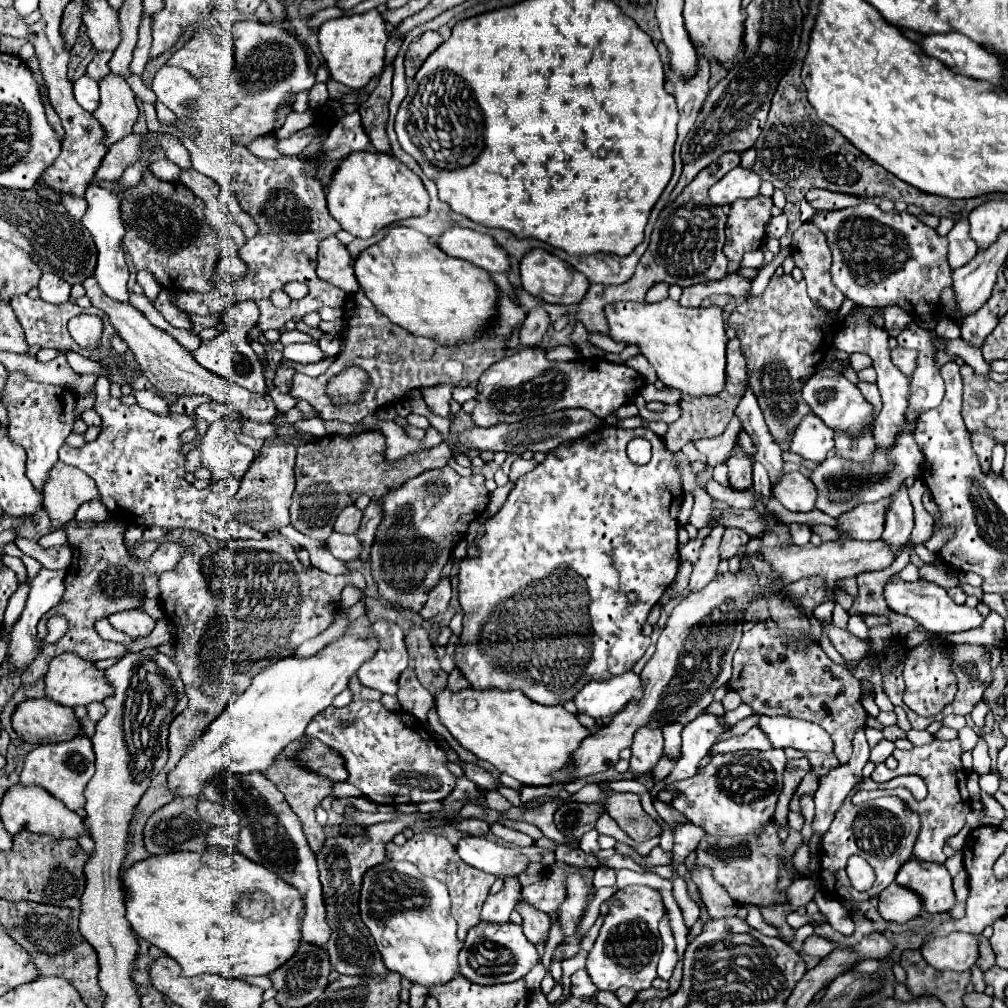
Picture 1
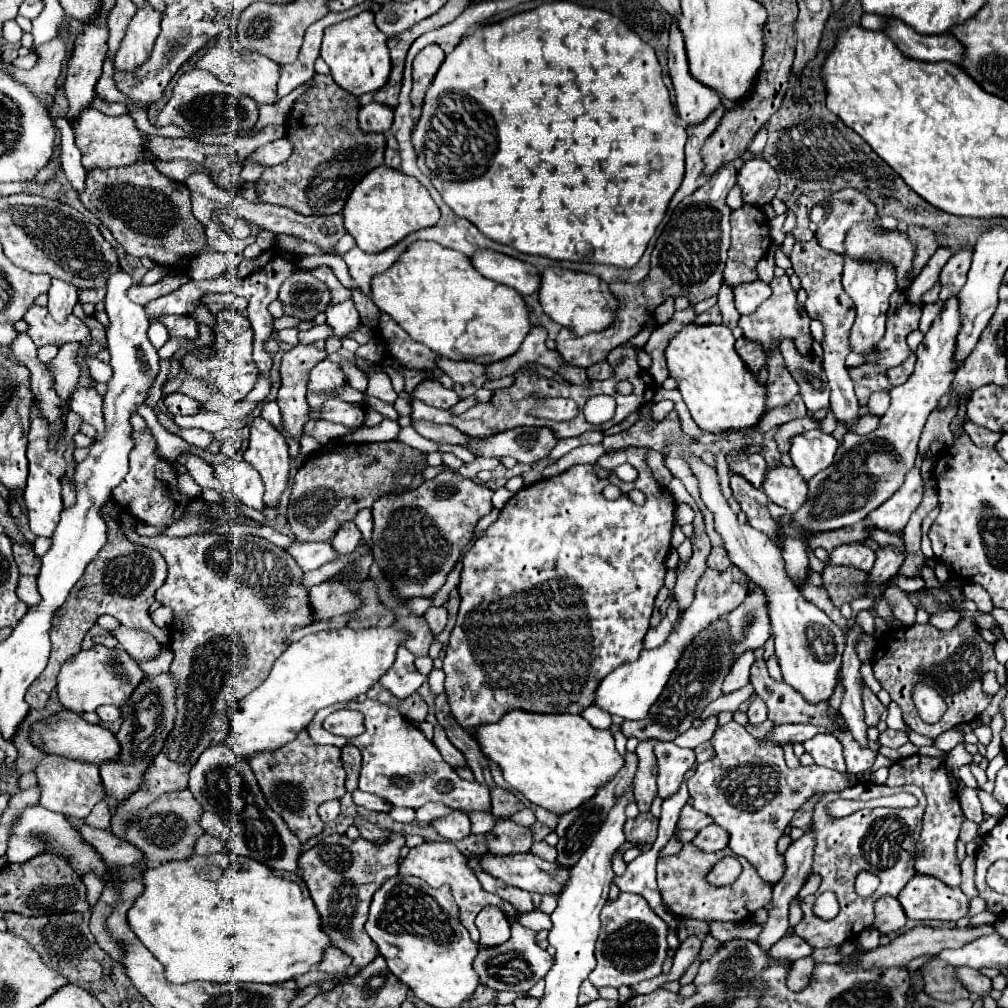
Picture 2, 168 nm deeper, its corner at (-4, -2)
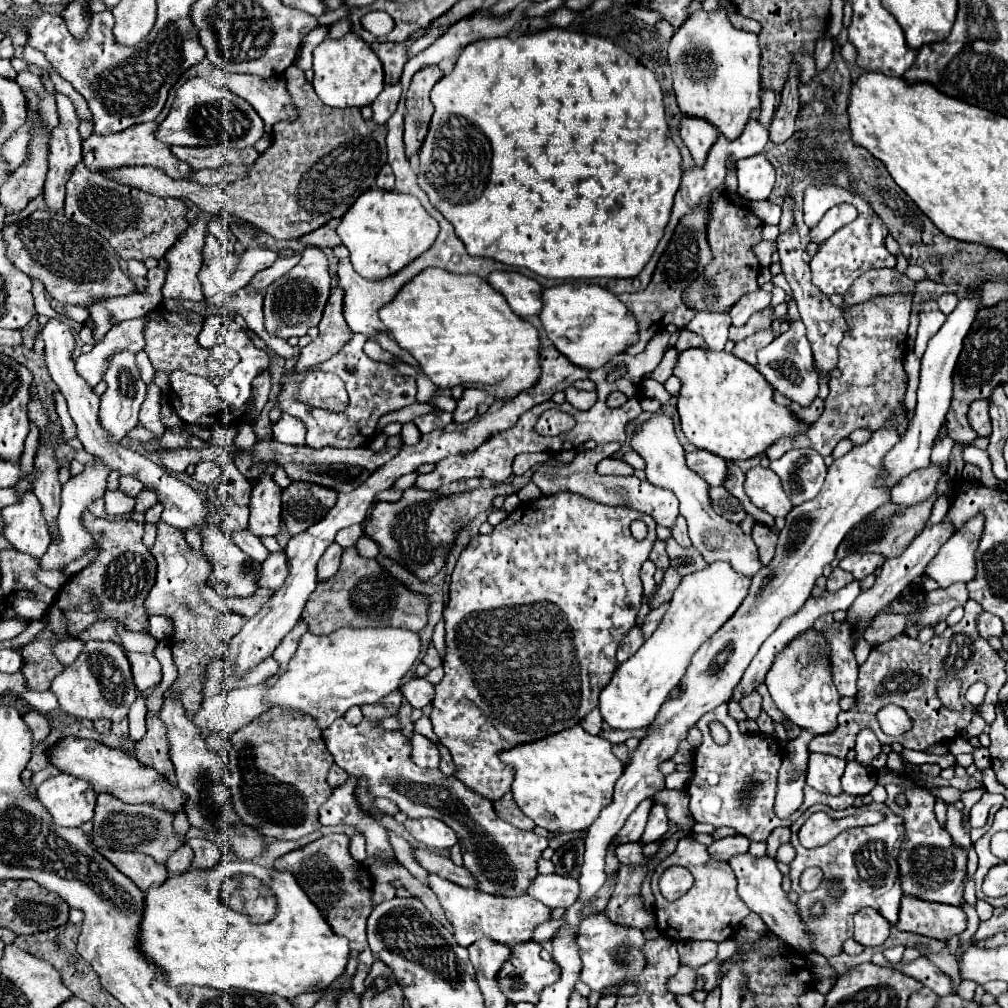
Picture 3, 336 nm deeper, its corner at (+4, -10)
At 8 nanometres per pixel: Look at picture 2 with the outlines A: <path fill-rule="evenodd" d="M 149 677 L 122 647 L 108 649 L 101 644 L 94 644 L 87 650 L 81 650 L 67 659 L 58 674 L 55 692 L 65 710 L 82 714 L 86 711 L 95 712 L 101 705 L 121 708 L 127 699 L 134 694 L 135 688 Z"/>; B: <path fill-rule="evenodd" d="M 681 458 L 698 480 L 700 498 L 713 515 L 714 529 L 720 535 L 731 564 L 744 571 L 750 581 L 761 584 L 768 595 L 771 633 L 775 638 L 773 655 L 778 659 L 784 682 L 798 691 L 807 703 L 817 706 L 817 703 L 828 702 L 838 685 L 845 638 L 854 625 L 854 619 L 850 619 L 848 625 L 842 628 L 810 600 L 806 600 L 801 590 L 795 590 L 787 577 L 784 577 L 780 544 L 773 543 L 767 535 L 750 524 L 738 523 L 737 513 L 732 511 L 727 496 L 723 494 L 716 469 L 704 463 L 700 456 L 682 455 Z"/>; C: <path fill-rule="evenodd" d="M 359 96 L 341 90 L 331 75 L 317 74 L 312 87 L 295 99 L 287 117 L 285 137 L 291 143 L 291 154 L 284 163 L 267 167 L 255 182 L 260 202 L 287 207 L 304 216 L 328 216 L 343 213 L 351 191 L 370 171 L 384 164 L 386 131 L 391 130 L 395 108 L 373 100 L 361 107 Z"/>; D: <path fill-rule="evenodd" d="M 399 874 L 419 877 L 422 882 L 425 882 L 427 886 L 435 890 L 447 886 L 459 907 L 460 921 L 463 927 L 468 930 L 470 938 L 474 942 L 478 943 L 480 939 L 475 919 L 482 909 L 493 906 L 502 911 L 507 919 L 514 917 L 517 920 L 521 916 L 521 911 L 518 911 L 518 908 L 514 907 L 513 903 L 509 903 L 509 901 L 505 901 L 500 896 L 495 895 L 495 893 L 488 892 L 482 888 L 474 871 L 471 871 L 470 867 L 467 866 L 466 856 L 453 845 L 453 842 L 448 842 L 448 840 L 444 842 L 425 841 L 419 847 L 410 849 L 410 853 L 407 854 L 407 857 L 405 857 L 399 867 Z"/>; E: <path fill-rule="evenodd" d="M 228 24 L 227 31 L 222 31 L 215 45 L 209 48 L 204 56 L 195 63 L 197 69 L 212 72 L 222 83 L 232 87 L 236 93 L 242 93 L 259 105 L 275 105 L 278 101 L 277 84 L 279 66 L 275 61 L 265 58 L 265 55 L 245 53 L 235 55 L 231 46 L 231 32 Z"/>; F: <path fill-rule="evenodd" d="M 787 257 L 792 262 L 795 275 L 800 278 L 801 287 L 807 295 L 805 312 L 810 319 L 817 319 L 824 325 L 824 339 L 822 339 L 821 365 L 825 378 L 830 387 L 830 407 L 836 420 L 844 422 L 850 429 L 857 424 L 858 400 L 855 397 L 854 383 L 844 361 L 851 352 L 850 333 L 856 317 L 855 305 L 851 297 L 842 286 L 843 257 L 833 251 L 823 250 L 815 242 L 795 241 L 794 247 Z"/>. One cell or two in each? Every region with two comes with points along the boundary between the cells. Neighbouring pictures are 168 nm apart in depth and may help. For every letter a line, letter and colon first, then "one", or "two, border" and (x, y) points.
A: one
B: one
C: two, border (361, 107), (358, 110), (358, 125), (364, 131), (381, 131), (384, 134)
D: one
E: one
F: one

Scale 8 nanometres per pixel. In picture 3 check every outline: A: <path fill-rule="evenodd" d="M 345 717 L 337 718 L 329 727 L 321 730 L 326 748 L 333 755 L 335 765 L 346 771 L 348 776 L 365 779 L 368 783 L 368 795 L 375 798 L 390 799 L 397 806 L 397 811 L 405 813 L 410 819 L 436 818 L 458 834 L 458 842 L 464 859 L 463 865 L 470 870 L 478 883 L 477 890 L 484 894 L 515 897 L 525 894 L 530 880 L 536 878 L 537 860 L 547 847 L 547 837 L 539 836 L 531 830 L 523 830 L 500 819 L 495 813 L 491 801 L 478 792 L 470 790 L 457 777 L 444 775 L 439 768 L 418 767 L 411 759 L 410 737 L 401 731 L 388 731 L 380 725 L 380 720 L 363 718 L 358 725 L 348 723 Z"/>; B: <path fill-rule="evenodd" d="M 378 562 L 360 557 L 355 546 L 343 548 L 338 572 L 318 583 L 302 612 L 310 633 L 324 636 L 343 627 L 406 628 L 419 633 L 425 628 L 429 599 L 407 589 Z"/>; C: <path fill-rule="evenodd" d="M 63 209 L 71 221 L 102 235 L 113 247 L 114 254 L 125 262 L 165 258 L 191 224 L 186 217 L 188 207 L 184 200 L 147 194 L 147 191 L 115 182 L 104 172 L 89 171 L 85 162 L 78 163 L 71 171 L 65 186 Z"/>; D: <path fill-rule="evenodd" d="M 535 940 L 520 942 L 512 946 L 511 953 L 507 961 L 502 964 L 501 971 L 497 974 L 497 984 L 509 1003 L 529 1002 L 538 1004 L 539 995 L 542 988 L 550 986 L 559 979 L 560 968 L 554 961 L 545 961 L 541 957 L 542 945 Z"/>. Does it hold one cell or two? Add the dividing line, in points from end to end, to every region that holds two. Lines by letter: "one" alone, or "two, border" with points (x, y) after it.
A: one
B: one
C: one
D: one

